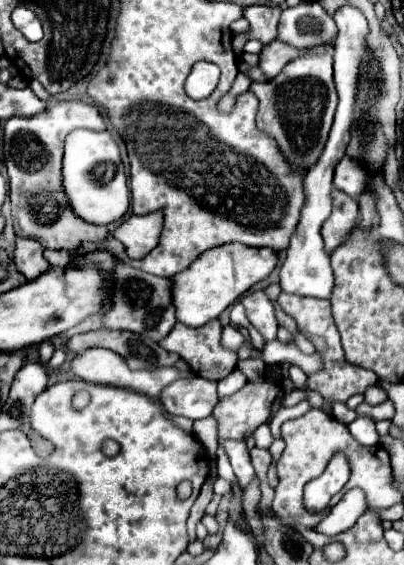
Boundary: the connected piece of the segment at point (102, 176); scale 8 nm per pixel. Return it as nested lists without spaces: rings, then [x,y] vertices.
[[[75,129],[65,139],[63,155],[63,191],[79,219],[93,225],[119,221],[129,209],[129,187],[119,157],[119,147],[107,131]]]

